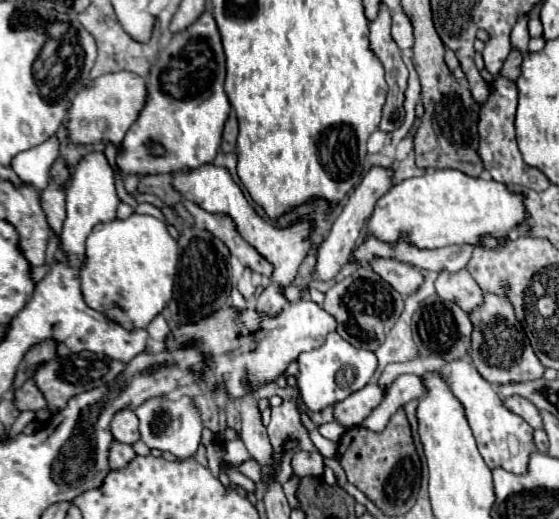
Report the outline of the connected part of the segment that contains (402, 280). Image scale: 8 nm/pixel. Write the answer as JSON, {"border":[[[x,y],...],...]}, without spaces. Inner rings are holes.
{"border":[[[375,260],[371,268],[403,296],[415,294],[417,288],[423,284],[423,274],[417,268],[397,260]]]}

